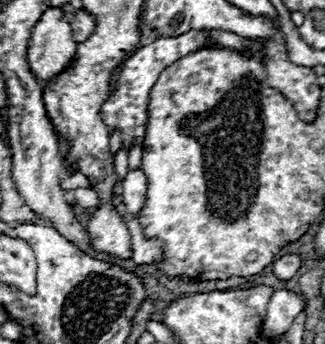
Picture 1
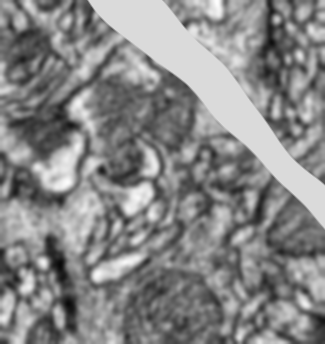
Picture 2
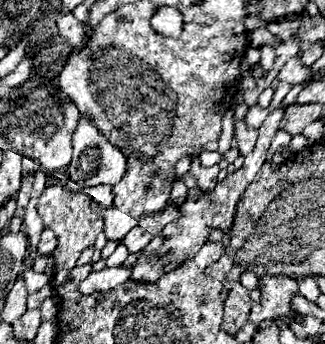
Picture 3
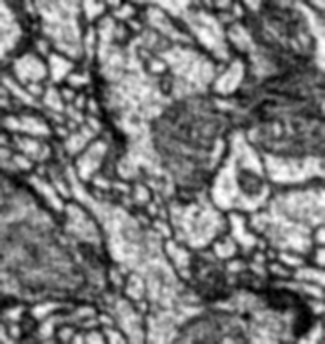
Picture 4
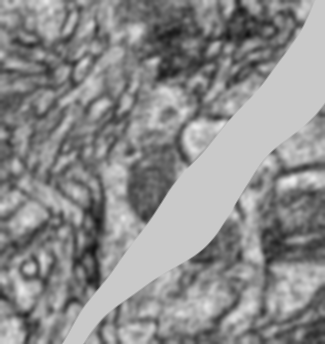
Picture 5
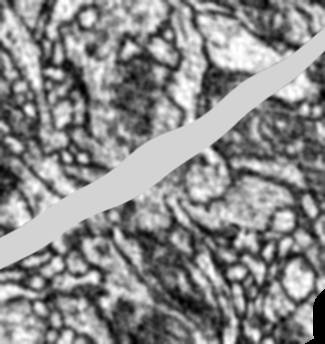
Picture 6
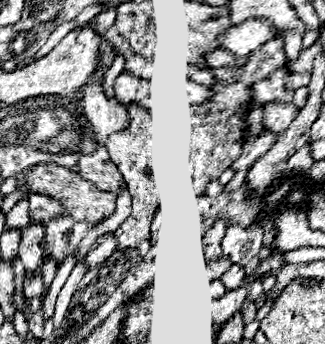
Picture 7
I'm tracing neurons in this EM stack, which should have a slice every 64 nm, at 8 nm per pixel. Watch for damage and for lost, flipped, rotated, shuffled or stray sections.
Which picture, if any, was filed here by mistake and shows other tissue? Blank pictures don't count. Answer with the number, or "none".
1

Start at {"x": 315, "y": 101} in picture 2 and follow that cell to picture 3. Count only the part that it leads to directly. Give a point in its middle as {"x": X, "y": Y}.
{"x": 246, "y": 140}

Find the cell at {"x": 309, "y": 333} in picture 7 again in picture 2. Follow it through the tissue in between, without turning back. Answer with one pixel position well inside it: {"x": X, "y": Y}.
{"x": 283, "y": 317}

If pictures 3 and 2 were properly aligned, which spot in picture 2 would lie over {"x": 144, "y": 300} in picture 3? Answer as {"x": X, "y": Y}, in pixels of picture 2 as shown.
{"x": 162, "y": 278}

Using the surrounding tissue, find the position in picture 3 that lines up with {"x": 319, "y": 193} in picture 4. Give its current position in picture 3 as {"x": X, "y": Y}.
{"x": 56, "y": 197}

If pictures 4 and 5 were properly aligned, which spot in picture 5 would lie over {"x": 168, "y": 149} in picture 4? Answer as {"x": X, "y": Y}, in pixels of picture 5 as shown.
{"x": 142, "y": 180}

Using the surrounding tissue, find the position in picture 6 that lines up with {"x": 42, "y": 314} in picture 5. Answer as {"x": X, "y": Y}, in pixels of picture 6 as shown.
{"x": 2, "y": 22}

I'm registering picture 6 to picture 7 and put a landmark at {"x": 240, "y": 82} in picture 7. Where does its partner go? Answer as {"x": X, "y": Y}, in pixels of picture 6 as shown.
{"x": 90, "y": 60}

